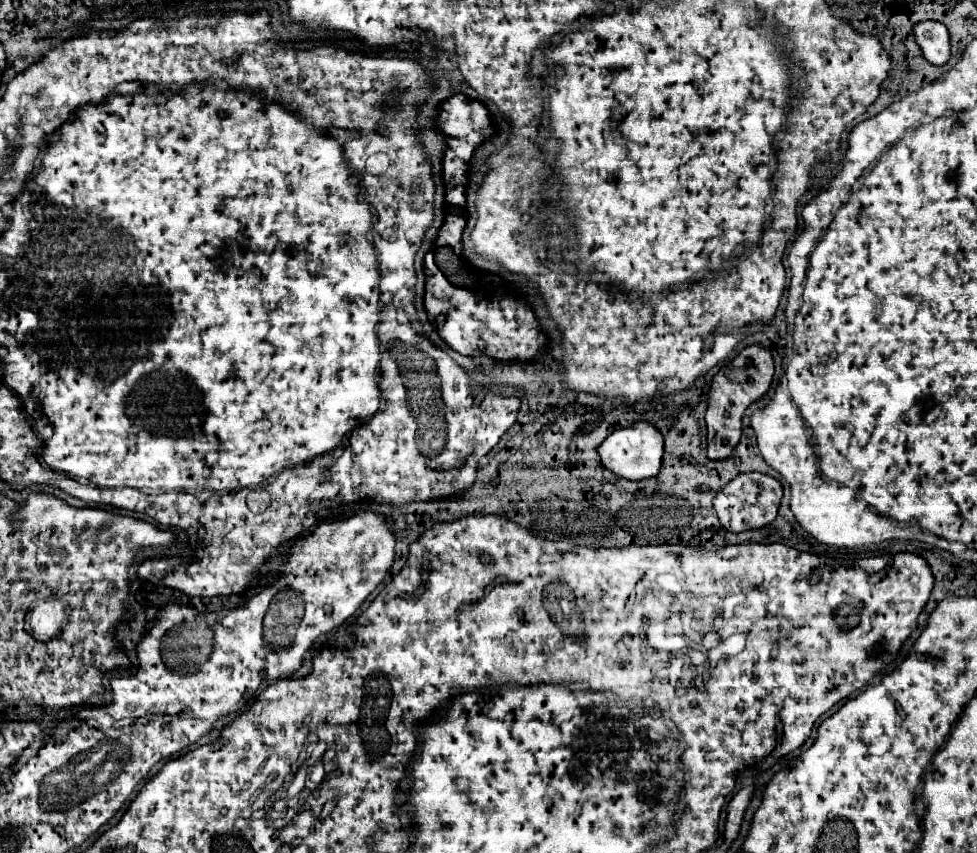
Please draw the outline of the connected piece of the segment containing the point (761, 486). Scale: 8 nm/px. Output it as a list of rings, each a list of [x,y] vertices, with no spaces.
[[[749,472],[749,474],[739,474],[735,480],[731,480],[713,500],[713,508],[719,516],[719,522],[725,530],[729,532],[745,532],[745,530],[755,530],[771,524],[777,516],[779,502],[783,498],[783,488],[781,484],[765,474],[759,472]]]

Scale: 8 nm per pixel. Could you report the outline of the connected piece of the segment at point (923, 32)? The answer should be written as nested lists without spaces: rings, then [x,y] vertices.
[[[927,20],[927,22],[919,22],[913,32],[915,32],[917,44],[921,46],[923,56],[931,64],[935,66],[947,64],[947,60],[951,58],[951,44],[949,44],[949,32],[945,24]]]

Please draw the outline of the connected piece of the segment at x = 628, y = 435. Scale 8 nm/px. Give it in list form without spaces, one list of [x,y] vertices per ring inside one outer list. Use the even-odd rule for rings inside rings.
[[[639,422],[607,436],[605,442],[597,448],[597,454],[601,458],[601,466],[611,470],[619,478],[639,482],[643,478],[653,478],[655,474],[659,474],[663,466],[663,436],[655,426]]]

